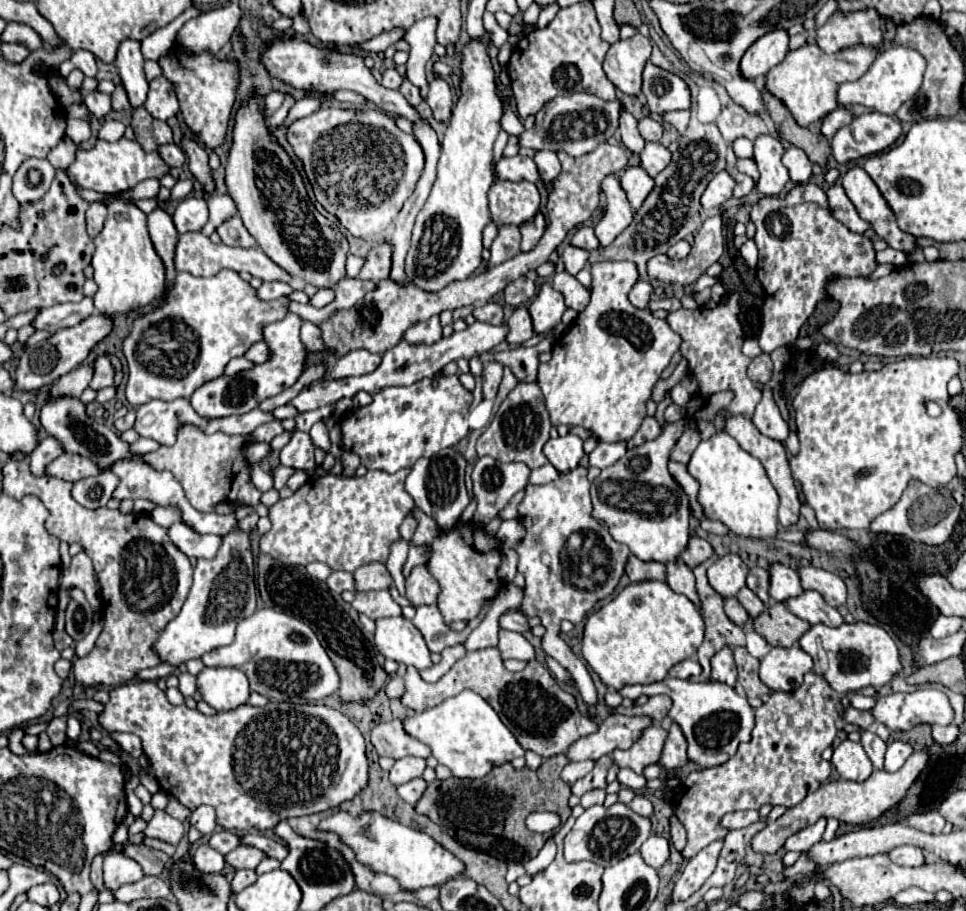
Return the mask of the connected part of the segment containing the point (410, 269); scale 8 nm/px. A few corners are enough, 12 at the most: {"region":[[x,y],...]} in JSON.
{"region":[[487,45],[461,97],[405,267],[439,291],[481,267],[503,111]]}

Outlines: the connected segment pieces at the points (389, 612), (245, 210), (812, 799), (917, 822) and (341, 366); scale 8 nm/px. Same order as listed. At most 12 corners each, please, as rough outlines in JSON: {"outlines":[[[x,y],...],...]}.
{"outlines":[[[359,591],[351,603],[373,621],[401,615],[389,591]],[[237,111],[225,179],[247,231],[317,289],[345,277],[347,239],[267,131]],[[917,751],[897,773],[829,781],[753,837],[777,853],[787,837],[833,817],[869,823],[905,797],[927,765]],[[939,811],[913,813],[907,825],[927,833],[941,833],[945,819]],[[349,351],[331,369],[333,379],[365,375],[379,365],[379,355]]]}

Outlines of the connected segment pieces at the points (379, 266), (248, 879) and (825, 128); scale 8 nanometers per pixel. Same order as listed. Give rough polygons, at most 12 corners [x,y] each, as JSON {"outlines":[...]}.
{"outlines":[[[391,245],[369,251],[357,277],[379,283],[389,277]],[[251,869],[235,871],[231,881],[233,893],[257,881],[257,873]],[[847,109],[831,111],[821,123],[821,135],[831,139],[847,121]]]}

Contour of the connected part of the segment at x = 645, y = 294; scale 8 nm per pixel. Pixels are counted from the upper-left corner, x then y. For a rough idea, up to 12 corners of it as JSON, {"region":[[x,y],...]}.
{"region":[[637,281],[629,301],[637,309],[647,309],[653,287]]}

